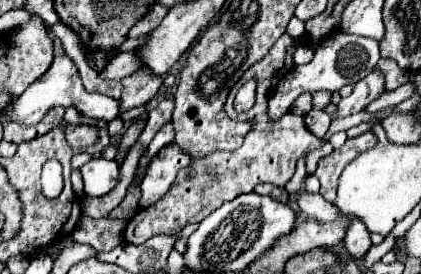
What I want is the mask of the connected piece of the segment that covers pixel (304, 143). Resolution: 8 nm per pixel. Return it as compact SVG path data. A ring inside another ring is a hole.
M284 34L282 38L278 38L278 42L270 48L270 52L260 62L256 62L252 68L248 68L244 72L244 76L230 90L230 96L226 102L226 114L232 120L252 122L252 130L244 138L244 144L234 152L216 152L216 154L208 154L204 158L196 158L192 162L190 170L182 168L178 172L174 184L170 186L170 190L156 204L138 210L134 220L130 220L126 224L126 230L124 230L126 242L140 246L146 240L150 240L150 236L156 236L156 234L170 234L170 236L178 234L184 226L202 222L224 202L234 200L240 194L252 192L256 184L268 182L274 186L284 186L296 170L296 160L324 144L304 126L302 116L292 116L288 112L288 114L284 114L284 118L280 118L280 122L268 122L268 116L266 116L268 96L270 96L272 88L276 88L280 78L284 78L284 74L288 74L290 66L294 64L292 62L294 48L298 48L302 44L304 44L304 38L290 38L288 34ZM250 78L254 78L258 82L256 104L248 112L238 114L238 112L234 112L234 96L236 96L240 84ZM188 174L192 174L190 180L188 180Z

